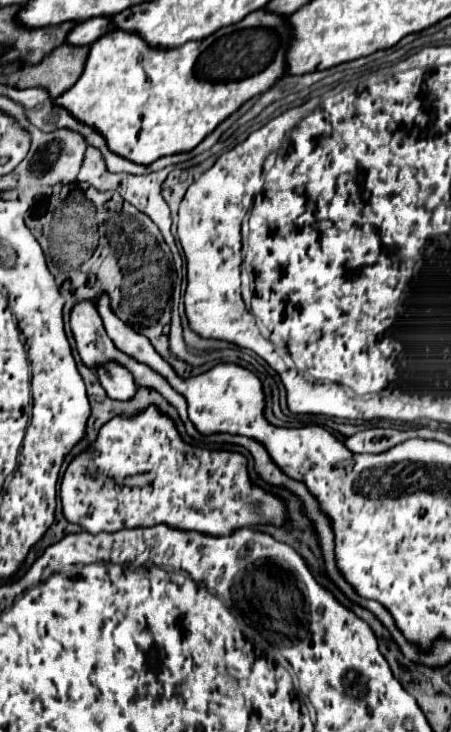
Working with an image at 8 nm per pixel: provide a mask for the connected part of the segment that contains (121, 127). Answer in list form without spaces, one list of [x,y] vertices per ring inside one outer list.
[[[257,10],[253,14],[249,14],[247,18],[243,18],[241,22],[233,24],[233,26],[227,26],[225,30],[219,30],[215,32],[213,36],[205,38],[205,40],[197,40],[197,42],[187,42],[179,48],[149,48],[137,34],[131,34],[131,32],[123,32],[123,30],[109,30],[105,32],[101,38],[97,38],[91,46],[89,46],[89,54],[87,54],[87,60],[85,60],[85,68],[81,72],[81,78],[69,88],[65,90],[57,100],[53,100],[55,106],[61,106],[65,108],[75,120],[87,124],[87,126],[93,126],[107,142],[107,148],[117,154],[117,156],[123,156],[135,164],[151,164],[155,162],[157,158],[161,156],[169,156],[169,154],[179,154],[179,152],[189,152],[193,150],[207,134],[211,134],[219,122],[223,122],[229,114],[233,114],[243,102],[247,102],[249,98],[269,90],[283,74],[283,64],[285,64],[285,50],[287,50],[287,42],[289,42],[289,28],[287,24],[283,22],[283,16],[279,14],[271,14],[271,12],[265,12],[265,10]]]

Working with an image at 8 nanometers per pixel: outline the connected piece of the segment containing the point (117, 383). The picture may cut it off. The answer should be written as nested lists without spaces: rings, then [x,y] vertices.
[[[115,362],[113,366],[105,366],[105,370],[97,370],[97,376],[111,400],[125,402],[131,400],[137,392],[131,374],[123,366],[115,366]]]

